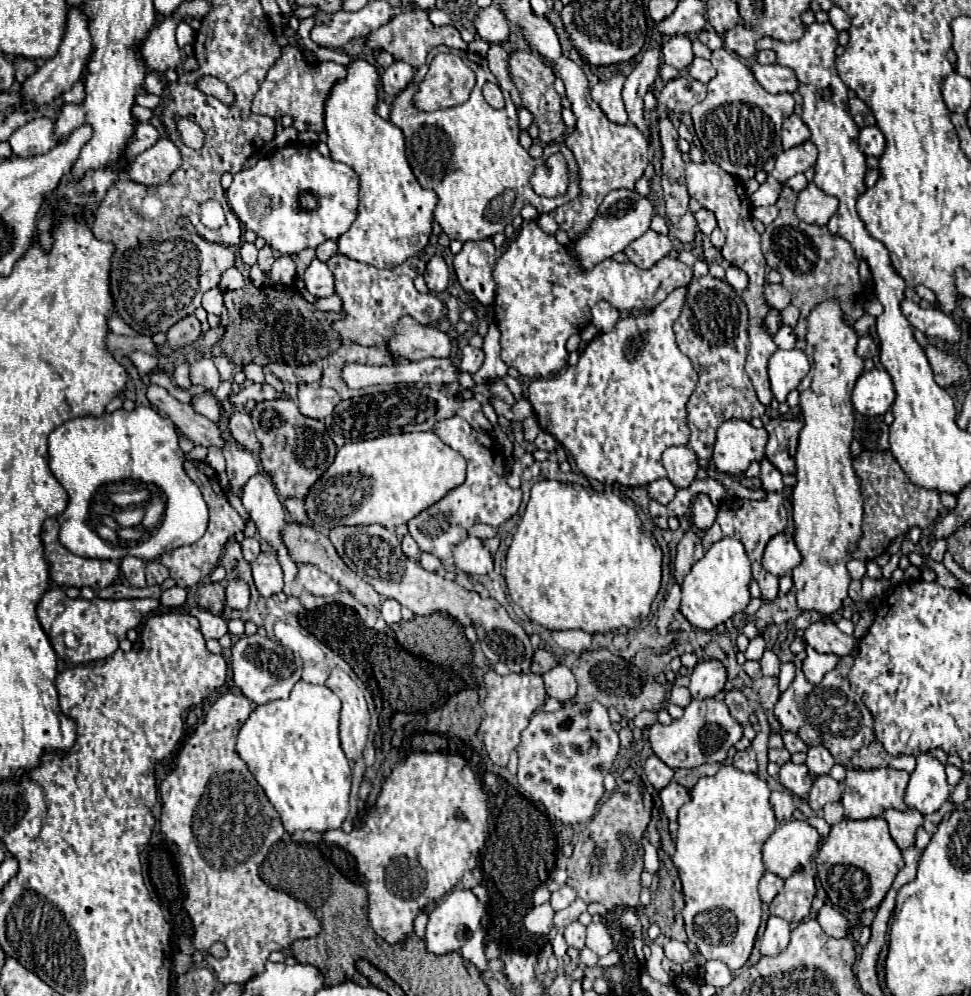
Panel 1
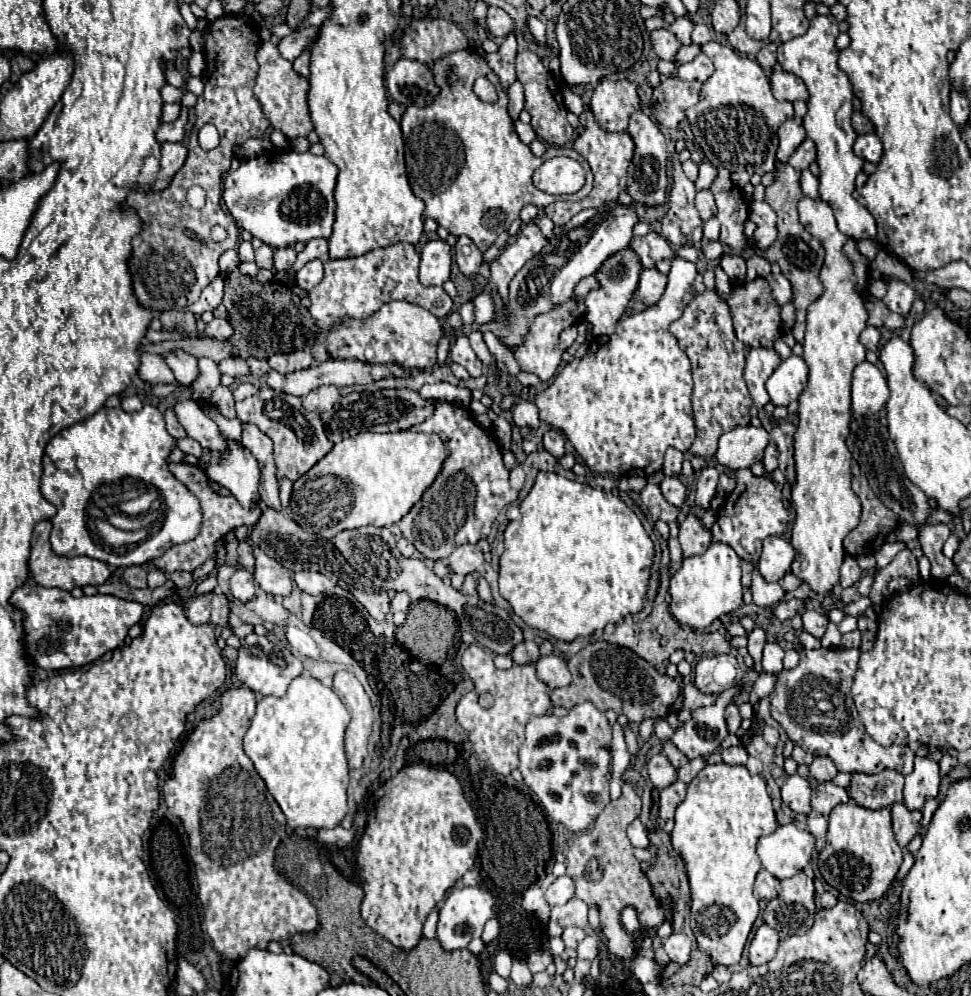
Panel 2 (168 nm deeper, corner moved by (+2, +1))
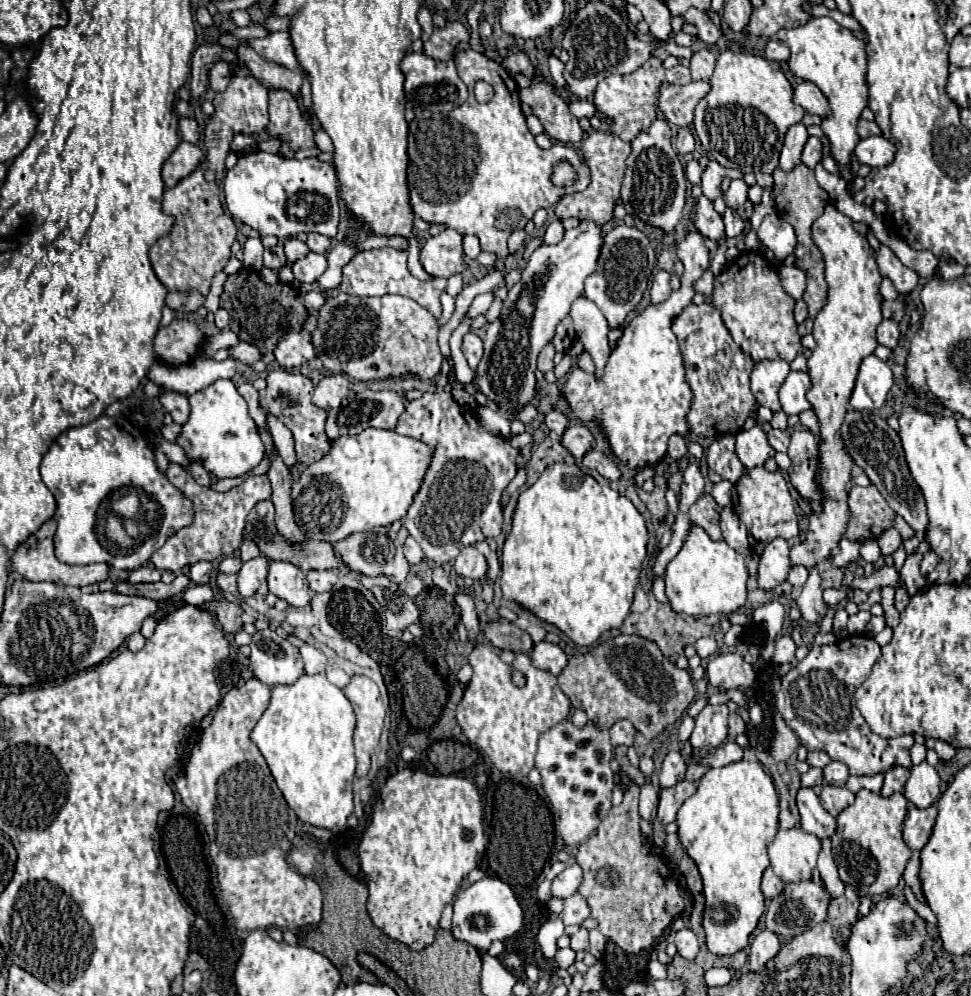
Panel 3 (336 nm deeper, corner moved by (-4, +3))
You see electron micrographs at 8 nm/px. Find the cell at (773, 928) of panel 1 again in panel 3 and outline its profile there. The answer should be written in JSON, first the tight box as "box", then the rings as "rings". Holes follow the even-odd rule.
{"box":[748,929,780,971],"rings":[[[762,929],[752,945],[750,945],[750,955],[748,955],[748,963],[750,963],[750,969],[752,971],[760,971],[776,953],[780,951],[780,941],[778,941],[778,935],[768,931],[768,929]]]}

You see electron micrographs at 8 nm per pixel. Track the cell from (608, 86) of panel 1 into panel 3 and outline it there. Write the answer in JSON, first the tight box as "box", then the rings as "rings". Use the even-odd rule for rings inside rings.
{"box":[594,57,690,141],"rings":[[[650,57],[640,69],[636,69],[630,75],[610,75],[604,81],[598,83],[596,93],[594,93],[594,105],[598,113],[604,113],[612,123],[610,123],[610,131],[614,135],[618,135],[624,141],[632,141],[636,137],[636,133],[648,129],[648,125],[656,119],[656,111],[646,111],[646,79],[660,79],[660,81],[668,81],[674,85],[688,85],[690,79],[690,69],[684,65],[676,65],[672,69],[664,69],[662,61],[656,57]]]}

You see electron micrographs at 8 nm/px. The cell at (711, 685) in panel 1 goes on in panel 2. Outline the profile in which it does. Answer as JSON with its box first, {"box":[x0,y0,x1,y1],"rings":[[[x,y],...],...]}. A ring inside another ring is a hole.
{"box":[694,655,738,695],"rings":[[[734,655],[704,657],[694,667],[694,685],[702,693],[720,695],[738,679],[738,661]]]}

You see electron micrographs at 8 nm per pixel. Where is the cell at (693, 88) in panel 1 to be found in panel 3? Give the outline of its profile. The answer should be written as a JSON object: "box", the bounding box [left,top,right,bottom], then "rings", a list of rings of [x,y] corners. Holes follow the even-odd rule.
{"box":[660,81,710,127],"rings":[[[692,81],[684,87],[664,83],[660,87],[660,111],[670,125],[688,127],[692,123],[696,103],[710,91],[710,83]]]}

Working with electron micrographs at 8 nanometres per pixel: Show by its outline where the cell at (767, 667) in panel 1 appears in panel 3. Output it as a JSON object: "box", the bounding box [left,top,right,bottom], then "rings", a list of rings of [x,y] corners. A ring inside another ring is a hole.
{"box":[772,635,796,665],"rings":[[[780,635],[780,637],[776,639],[776,651],[774,651],[772,661],[778,663],[778,665],[780,665],[780,663],[792,663],[792,661],[794,661],[794,651],[796,651],[796,645],[794,645],[792,637]]]}

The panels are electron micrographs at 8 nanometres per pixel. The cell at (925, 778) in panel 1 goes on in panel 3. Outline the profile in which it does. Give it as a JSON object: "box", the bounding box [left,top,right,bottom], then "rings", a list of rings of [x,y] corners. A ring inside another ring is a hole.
{"box":[904,761,940,809],"rings":[[[926,761],[914,765],[912,775],[906,781],[904,797],[918,809],[926,809],[936,801],[938,795],[940,795],[940,775],[936,773],[936,769]]]}

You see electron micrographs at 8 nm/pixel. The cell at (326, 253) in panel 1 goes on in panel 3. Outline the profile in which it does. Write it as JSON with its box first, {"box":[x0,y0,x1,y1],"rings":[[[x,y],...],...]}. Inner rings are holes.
{"box":[306,233,332,253],"rings":[[[308,233],[308,241],[306,241],[308,249],[314,253],[328,253],[332,241],[320,233]]]}

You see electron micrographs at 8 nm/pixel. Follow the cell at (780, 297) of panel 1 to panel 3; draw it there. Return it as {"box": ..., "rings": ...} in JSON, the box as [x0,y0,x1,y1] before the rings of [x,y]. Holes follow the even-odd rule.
{"box":[778,265,806,301],"rings":[[[782,265],[778,269],[778,273],[780,273],[780,281],[782,281],[784,291],[790,297],[794,297],[796,301],[802,299],[802,293],[804,293],[804,287],[806,287],[806,275],[804,275],[804,271],[798,269],[798,267],[794,267],[794,265],[790,265],[790,267]]]}

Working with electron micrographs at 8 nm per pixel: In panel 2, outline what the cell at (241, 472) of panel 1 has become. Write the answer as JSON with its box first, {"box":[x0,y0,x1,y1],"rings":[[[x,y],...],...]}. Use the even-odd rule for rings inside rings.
{"box":[174,399,226,451],"rings":[[[192,399],[178,401],[174,405],[174,413],[176,413],[178,423],[184,427],[186,435],[196,439],[202,447],[206,447],[210,451],[226,449],[226,441],[220,435],[218,425],[204,415],[204,411],[200,409],[200,405],[196,401],[192,401]]]}

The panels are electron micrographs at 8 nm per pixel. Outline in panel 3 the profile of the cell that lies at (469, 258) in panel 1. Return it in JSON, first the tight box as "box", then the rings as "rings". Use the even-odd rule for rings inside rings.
{"box":[464,235,480,259],"rings":[[[464,235],[464,253],[470,259],[476,259],[480,253],[480,241],[474,235]]]}

